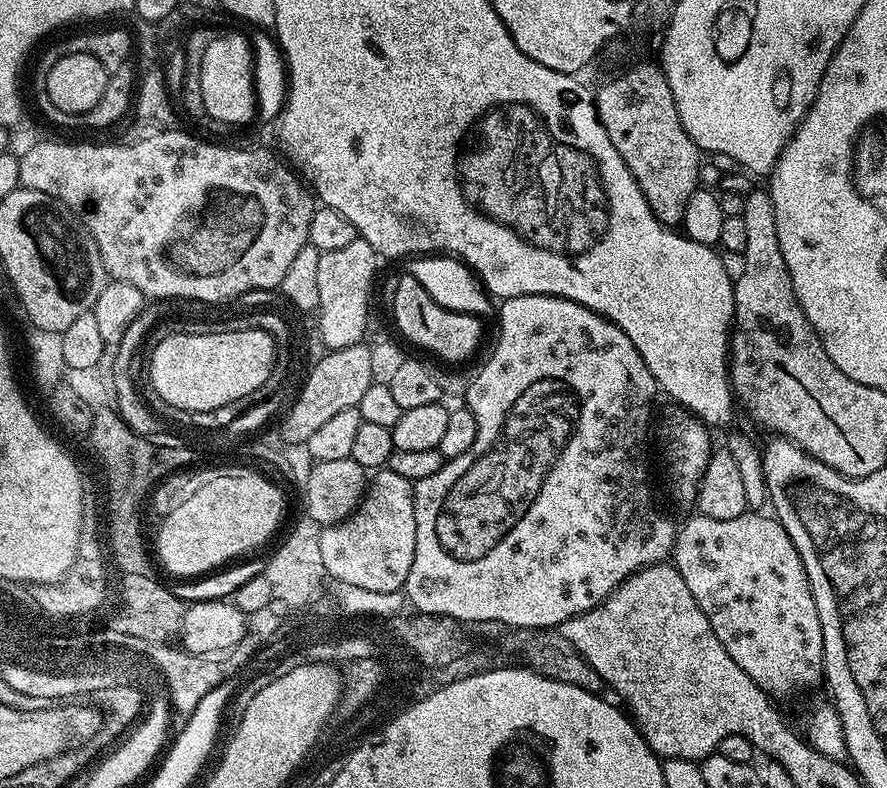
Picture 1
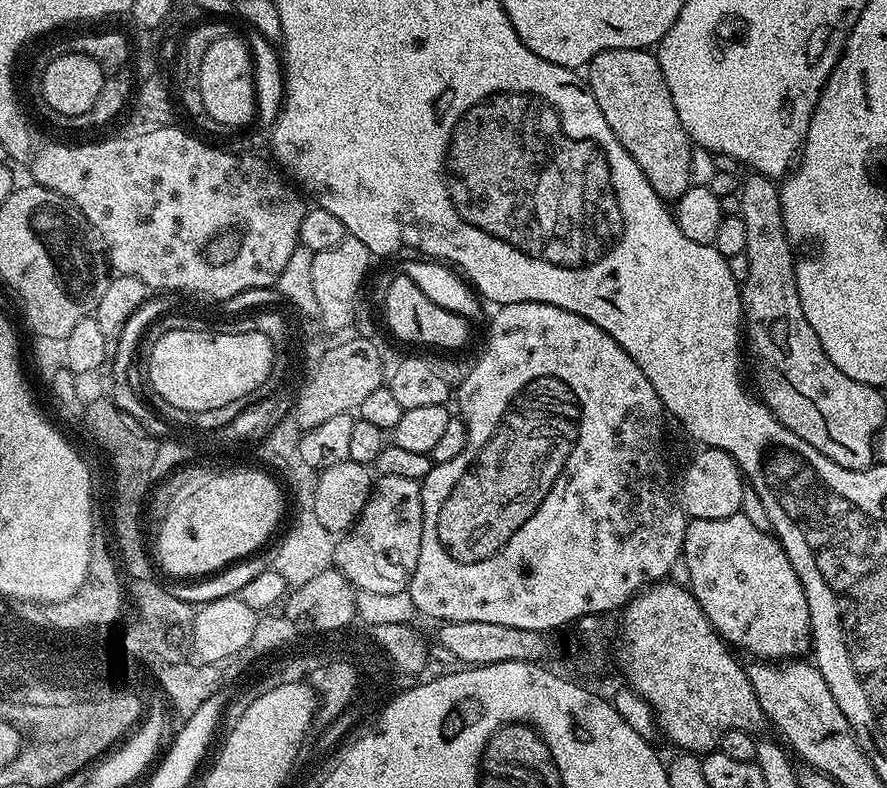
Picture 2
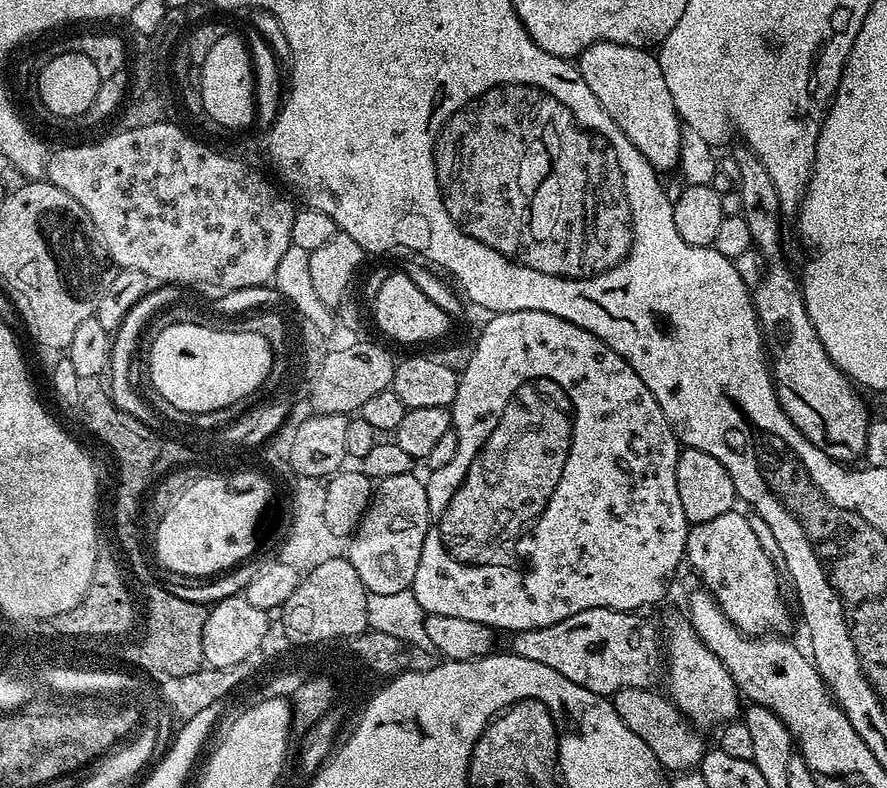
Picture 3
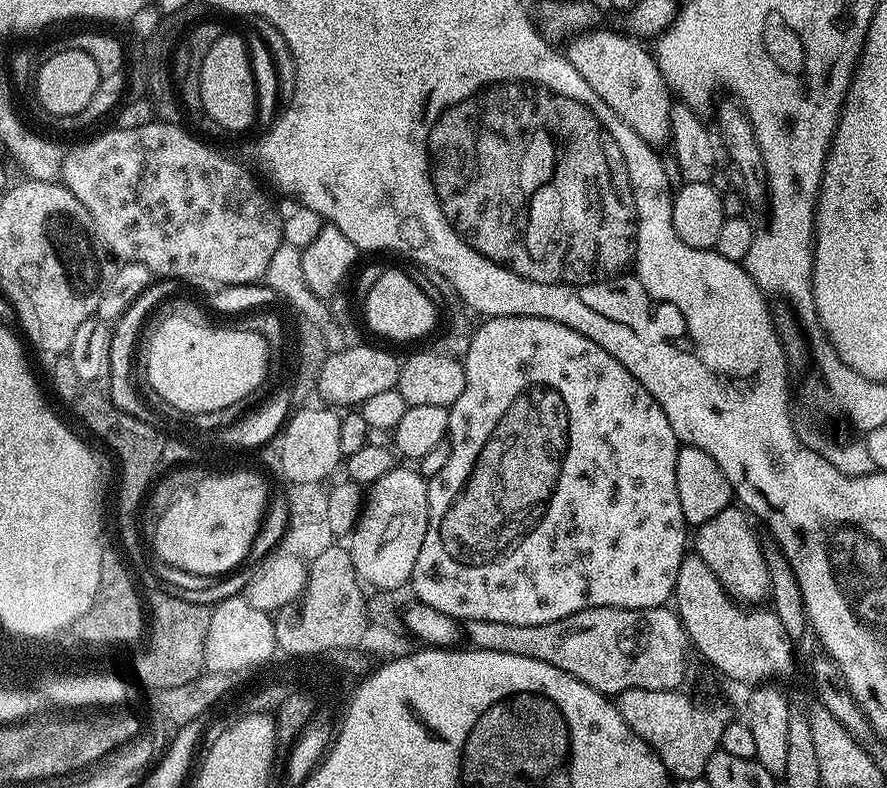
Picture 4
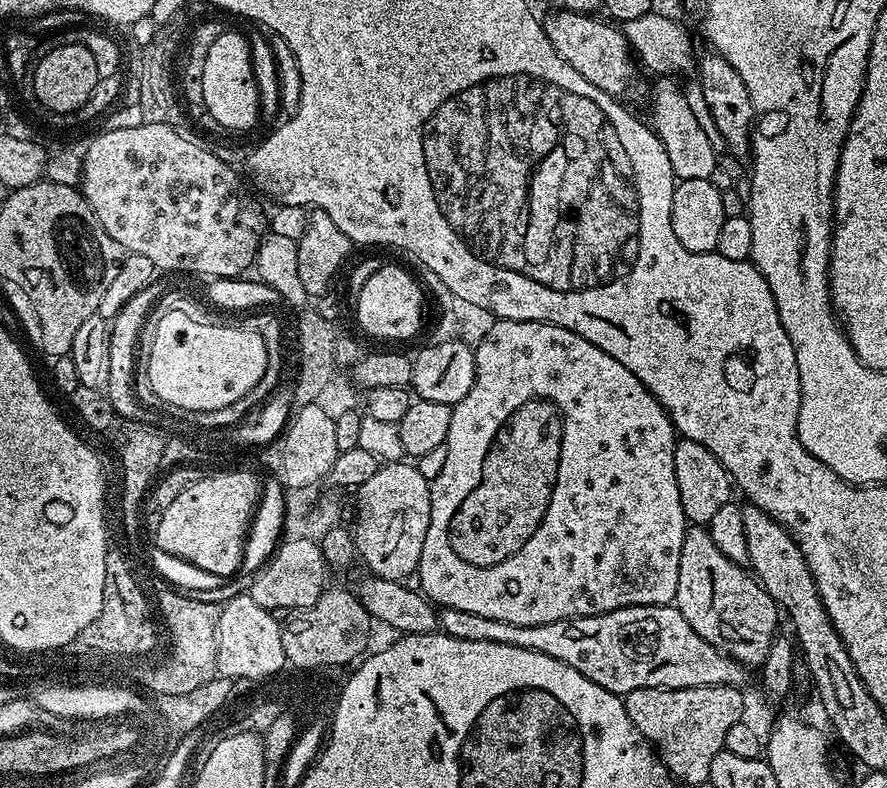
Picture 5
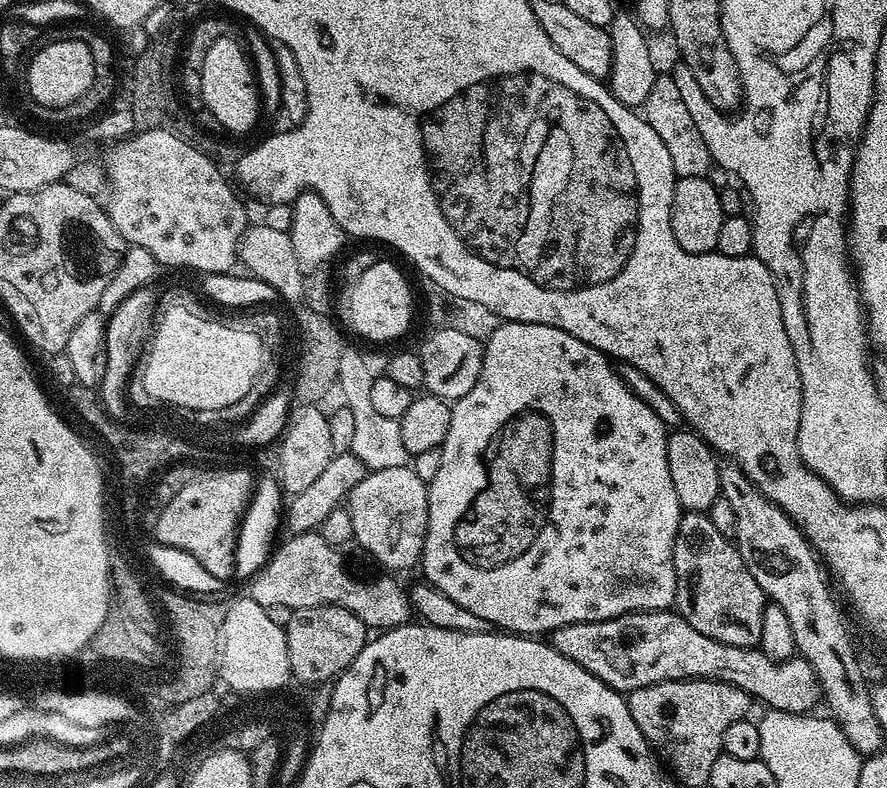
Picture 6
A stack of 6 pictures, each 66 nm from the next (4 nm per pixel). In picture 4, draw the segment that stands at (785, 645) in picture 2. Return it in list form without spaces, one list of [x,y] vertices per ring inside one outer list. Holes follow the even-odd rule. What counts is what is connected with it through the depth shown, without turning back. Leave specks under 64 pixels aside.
[[[729,506],[722,510],[722,514],[714,514],[710,522],[695,529],[694,552],[702,558],[702,562],[706,562],[706,566],[710,566],[712,573],[723,582],[733,597],[739,598],[745,605],[756,606],[763,601],[760,600],[763,596],[765,599],[769,595],[769,579],[762,541],[756,537],[751,523],[753,521],[743,507]]]

